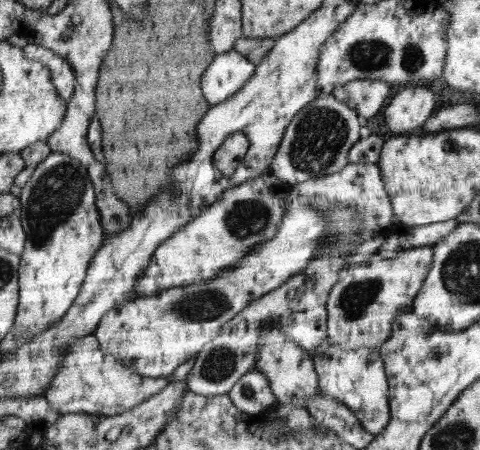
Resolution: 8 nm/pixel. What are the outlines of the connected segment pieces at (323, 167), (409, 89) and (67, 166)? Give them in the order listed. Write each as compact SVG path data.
M317 96L294 118L285 131L271 173L289 186L312 178L338 173L348 164L349 150L360 140L357 112L335 96Z
M407 85L390 100L384 118L394 135L413 134L435 111L434 91L430 85Z
M50 153L34 172L21 182L19 197L21 225L27 234L20 264L20 300L13 328L23 334L42 333L61 318L76 302L88 274L89 264L105 240L104 223L98 211L97 195L89 170L77 158Z

